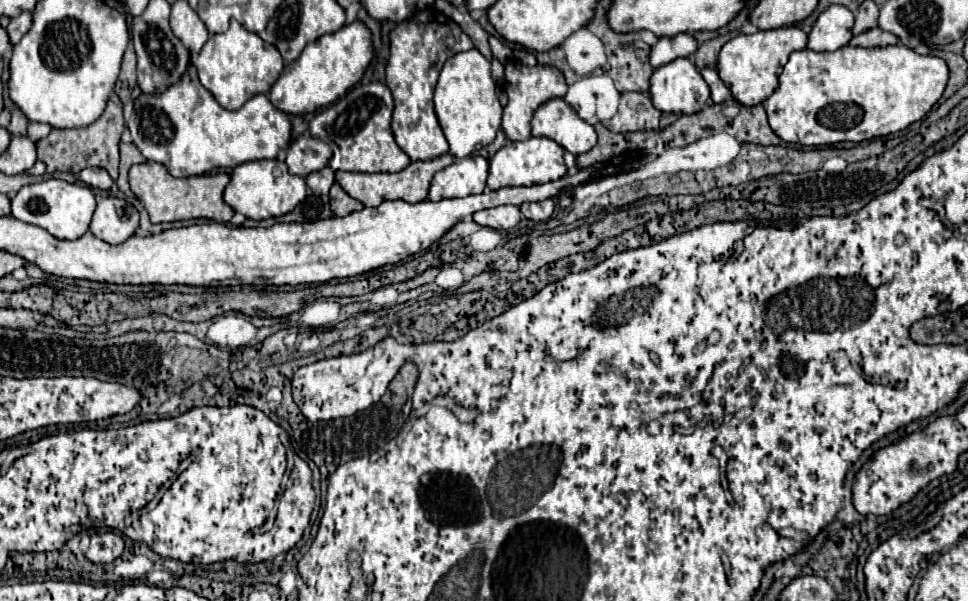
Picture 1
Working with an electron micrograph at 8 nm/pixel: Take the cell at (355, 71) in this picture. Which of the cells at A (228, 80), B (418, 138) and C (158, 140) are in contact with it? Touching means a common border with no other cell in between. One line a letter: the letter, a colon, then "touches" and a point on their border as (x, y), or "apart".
A: touches (277, 78)
B: apart
C: touches (275, 106)

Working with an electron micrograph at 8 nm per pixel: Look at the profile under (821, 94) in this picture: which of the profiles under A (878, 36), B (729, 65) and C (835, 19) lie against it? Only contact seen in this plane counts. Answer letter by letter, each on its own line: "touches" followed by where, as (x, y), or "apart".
A: touches (874, 46)
B: touches (781, 73)
C: touches (827, 51)

